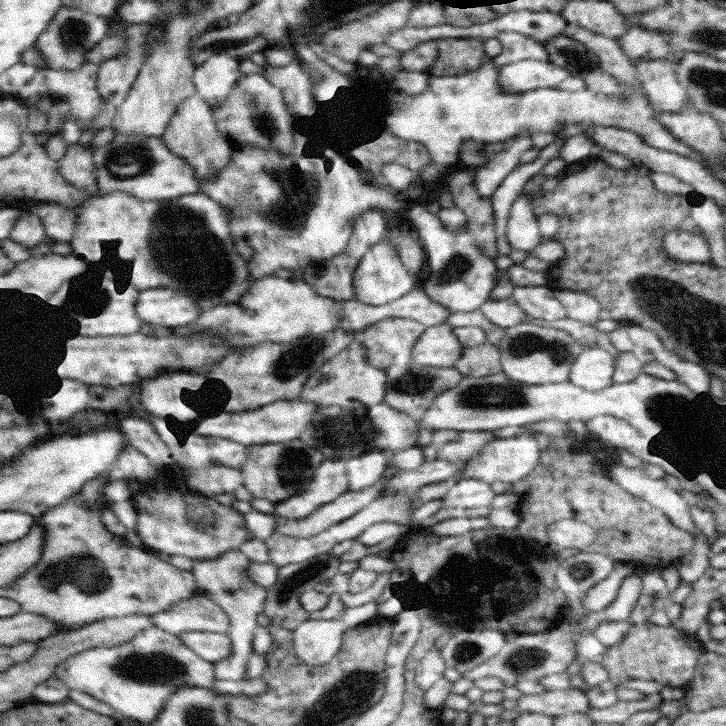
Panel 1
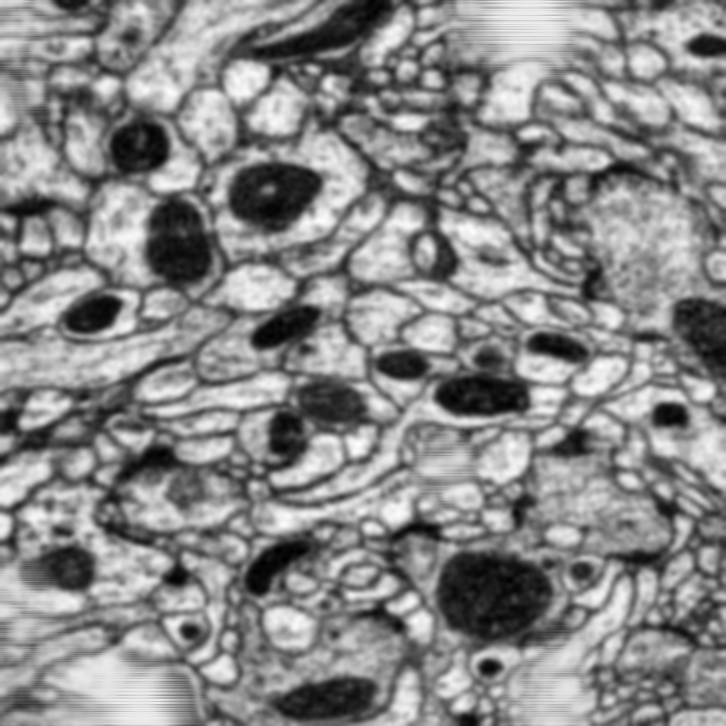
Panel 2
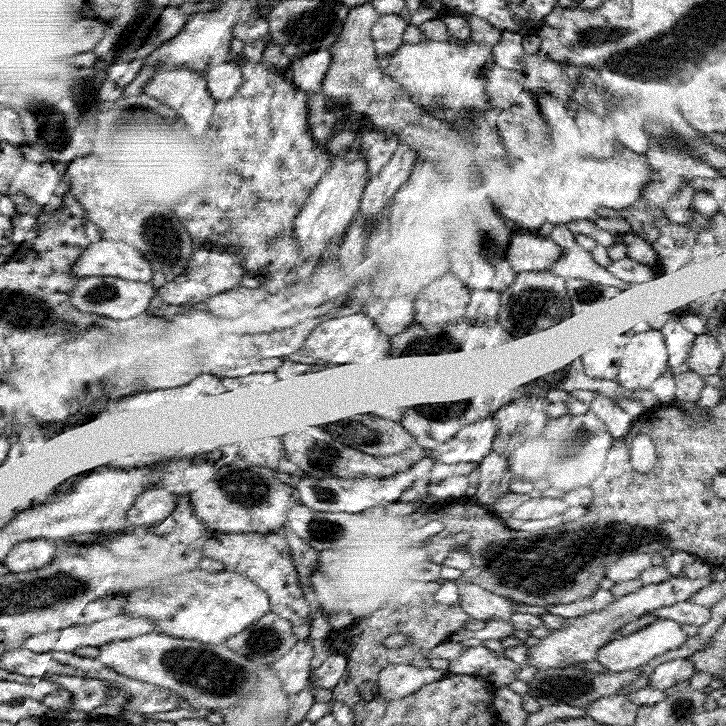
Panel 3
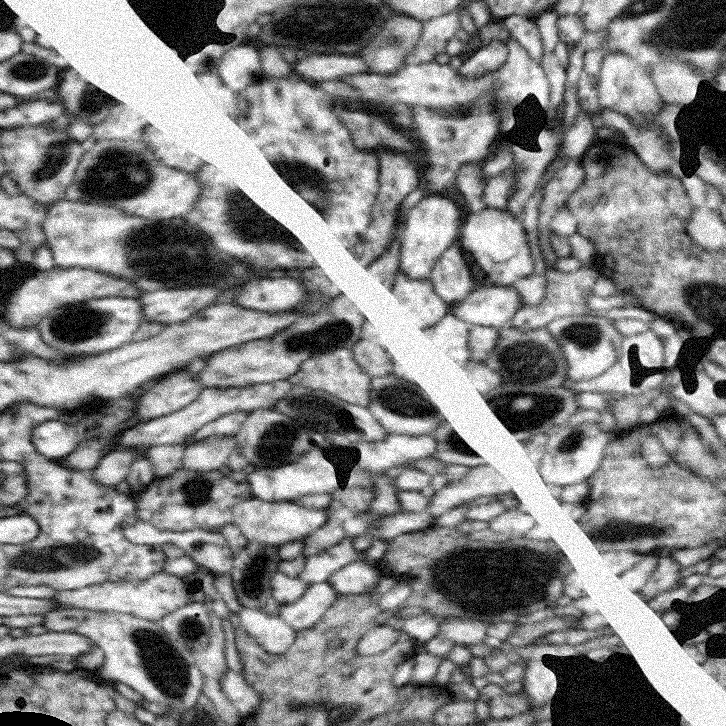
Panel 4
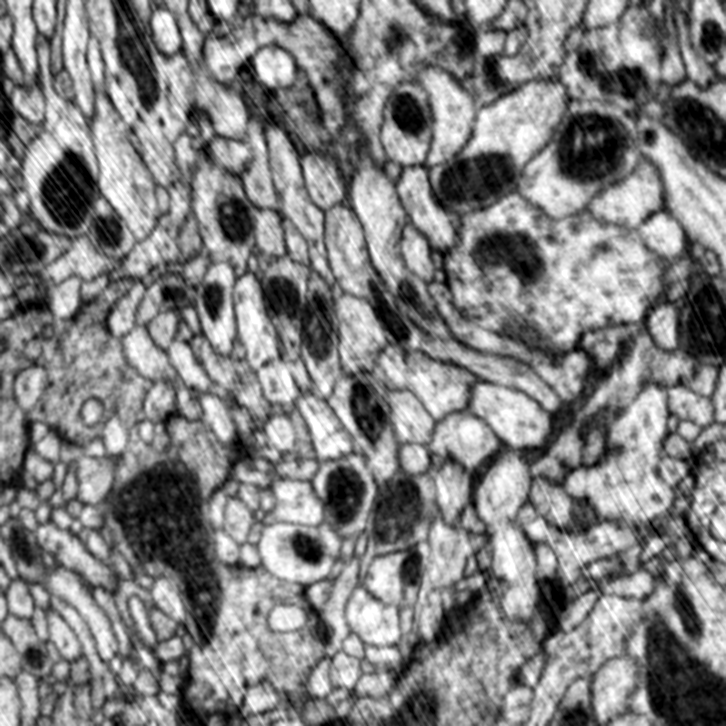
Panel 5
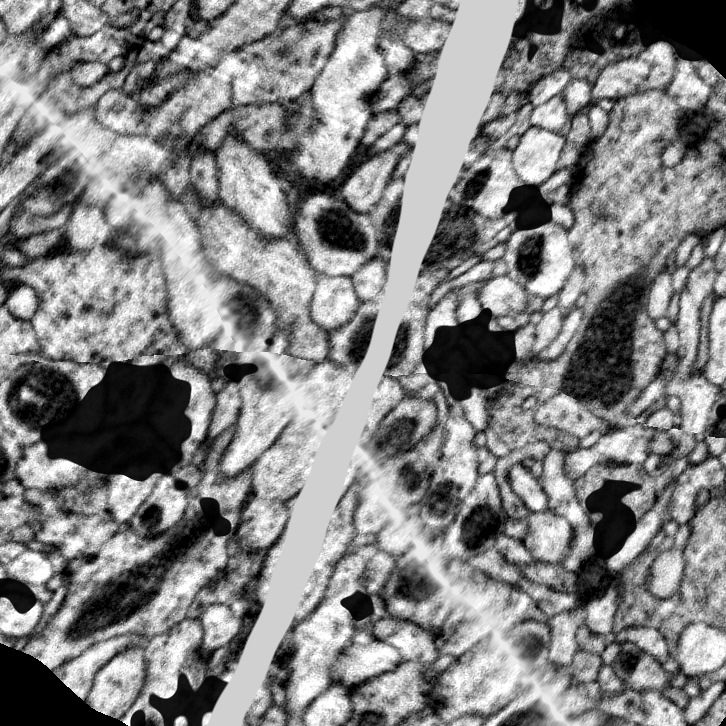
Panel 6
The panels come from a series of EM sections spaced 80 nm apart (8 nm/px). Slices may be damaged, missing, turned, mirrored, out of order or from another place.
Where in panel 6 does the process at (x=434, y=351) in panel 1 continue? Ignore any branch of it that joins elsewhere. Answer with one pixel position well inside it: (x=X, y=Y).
(x=335, y=301)

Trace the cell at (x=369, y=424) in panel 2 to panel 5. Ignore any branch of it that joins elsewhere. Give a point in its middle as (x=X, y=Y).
(x=331, y=443)

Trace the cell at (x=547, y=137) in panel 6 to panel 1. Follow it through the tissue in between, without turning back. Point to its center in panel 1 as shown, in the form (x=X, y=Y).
(x=594, y=370)

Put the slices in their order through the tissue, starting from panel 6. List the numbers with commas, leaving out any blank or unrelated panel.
6, 3, 5, 4, 2, 1

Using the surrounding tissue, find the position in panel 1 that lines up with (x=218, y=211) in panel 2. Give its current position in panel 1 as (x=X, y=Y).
(x=226, y=214)

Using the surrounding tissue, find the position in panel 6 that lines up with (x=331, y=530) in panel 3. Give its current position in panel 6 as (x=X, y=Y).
(x=475, y=520)

